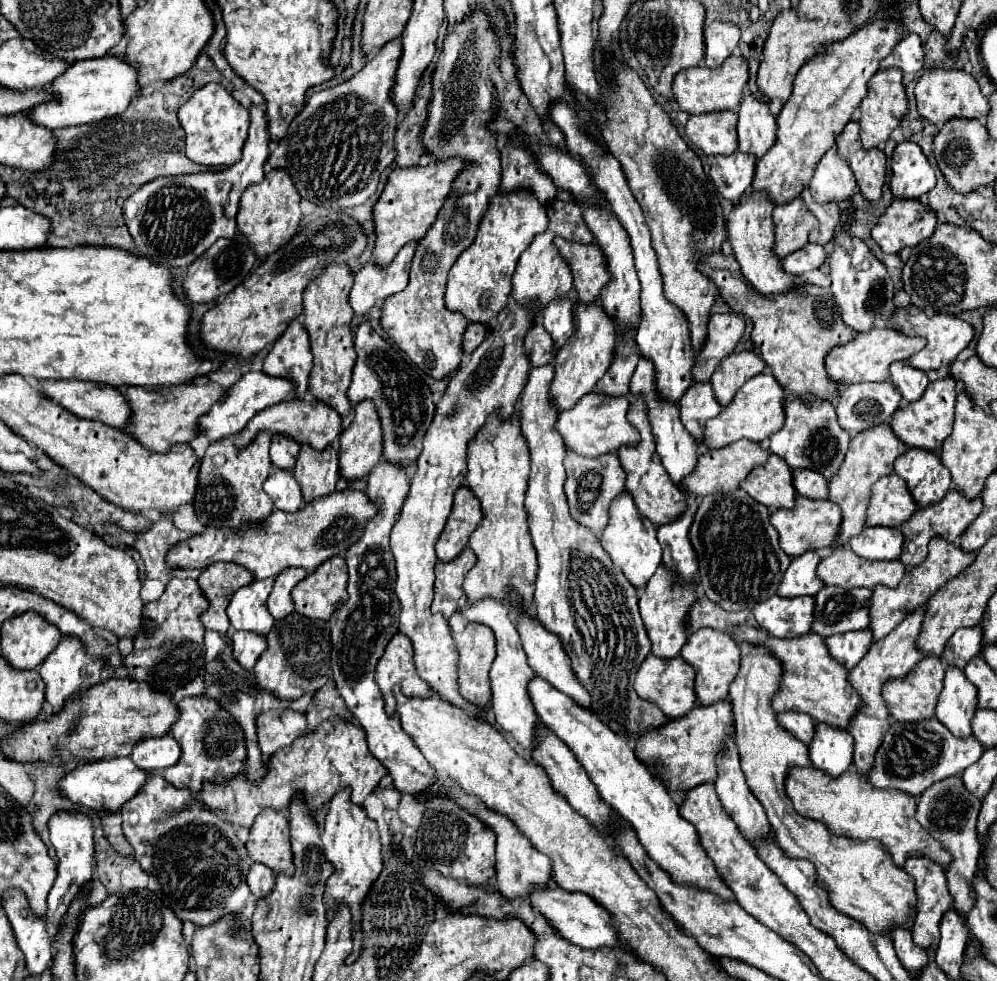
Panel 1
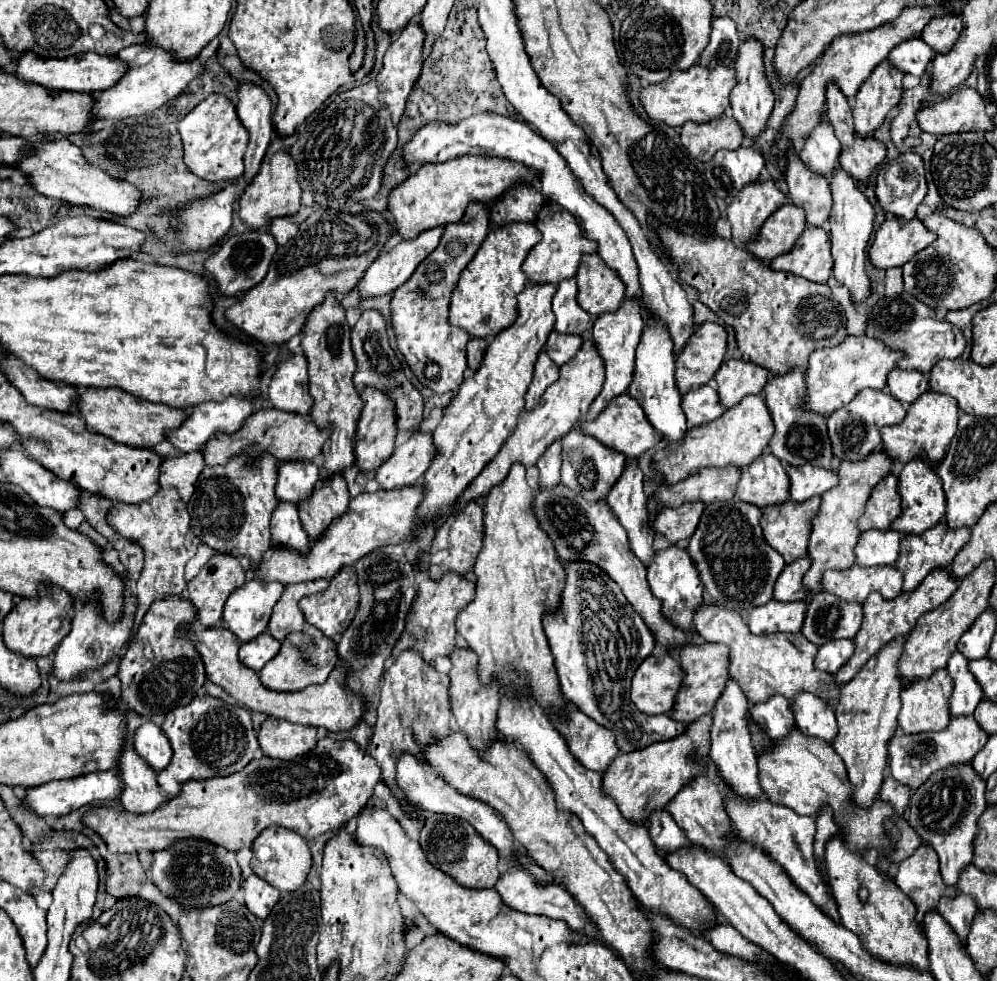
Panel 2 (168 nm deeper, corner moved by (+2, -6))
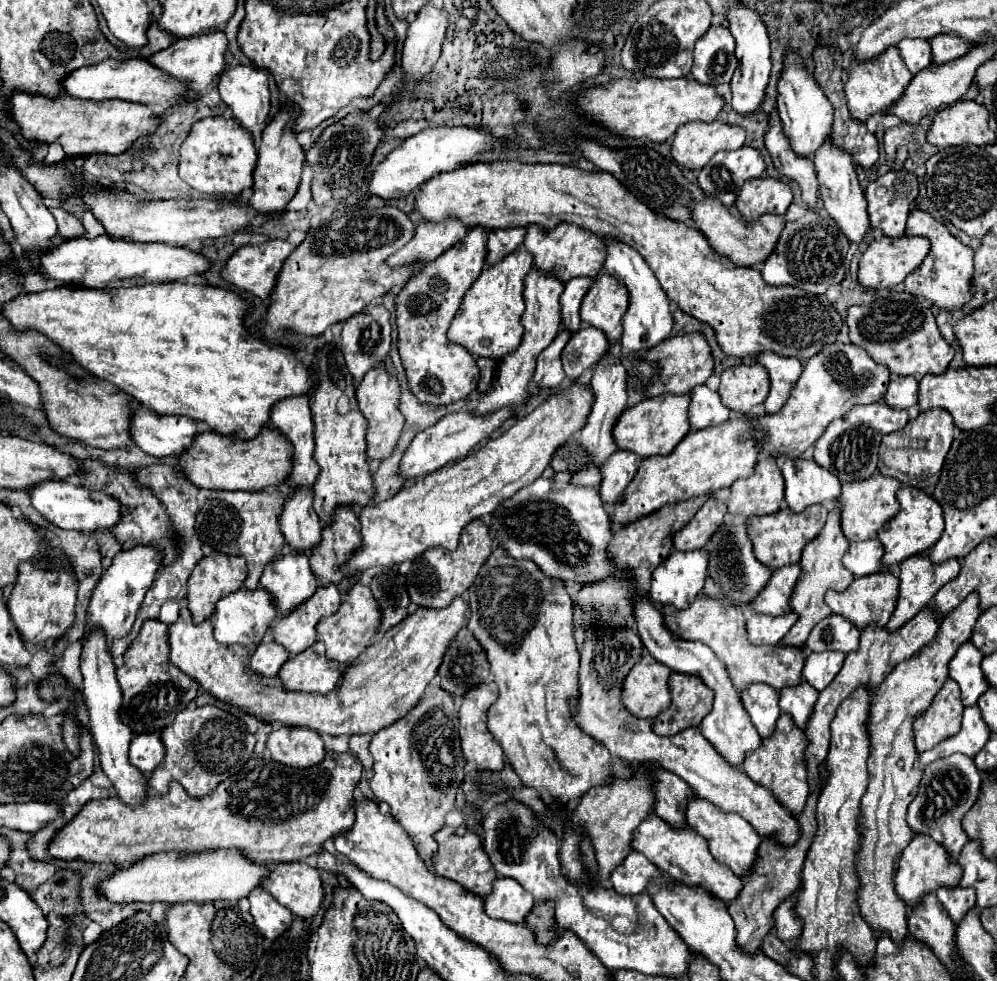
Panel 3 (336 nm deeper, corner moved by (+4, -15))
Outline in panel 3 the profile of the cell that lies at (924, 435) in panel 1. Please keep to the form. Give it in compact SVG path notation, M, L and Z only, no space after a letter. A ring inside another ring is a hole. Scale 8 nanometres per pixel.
M932 408L920 412L920 416L916 420L910 420L906 428L884 436L878 452L878 470L884 476L898 478L906 486L932 490L940 476L952 440L954 440L954 420L946 410Z

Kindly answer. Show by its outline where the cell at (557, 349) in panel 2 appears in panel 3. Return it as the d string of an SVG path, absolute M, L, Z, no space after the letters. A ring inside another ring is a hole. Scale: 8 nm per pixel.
M592 326L582 328L570 338L566 348L562 350L564 372L572 378L582 376L584 370L598 364L598 360L608 352L608 348L610 348L610 342L604 336L604 332Z

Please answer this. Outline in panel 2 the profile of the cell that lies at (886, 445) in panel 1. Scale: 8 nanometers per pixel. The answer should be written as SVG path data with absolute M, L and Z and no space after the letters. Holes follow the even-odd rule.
M874 451L874 455L868 455L866 459L862 459L862 463L846 463L846 461L840 463L838 485L832 487L830 491L826 491L826 495L822 495L820 513L818 513L818 517L814 517L814 523L812 523L814 529L812 529L810 545L808 545L808 551L812 557L812 567L804 575L804 585L812 593L816 593L820 589L820 579L826 569L848 569L856 563L854 547L856 547L856 541L860 535L858 519L866 511L866 503L870 499L872 489L880 483L880 479L890 475L892 467L894 467L892 459L884 451Z

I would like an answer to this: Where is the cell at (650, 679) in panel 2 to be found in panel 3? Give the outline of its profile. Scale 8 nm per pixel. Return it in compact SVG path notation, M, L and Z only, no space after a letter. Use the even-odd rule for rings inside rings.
M644 654L622 684L622 704L636 718L654 718L670 706L670 668Z

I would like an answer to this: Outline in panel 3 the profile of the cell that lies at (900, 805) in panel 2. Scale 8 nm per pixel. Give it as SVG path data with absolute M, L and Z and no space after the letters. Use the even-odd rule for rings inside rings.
M970 594L960 608L952 610L952 614L944 616L940 622L938 634L932 644L926 644L916 656L900 662L886 680L876 688L870 702L870 718L868 718L868 734L870 734L870 756L868 756L868 790L862 796L860 804L860 850L856 852L856 874L860 880L858 890L858 906L866 924L876 932L888 932L896 944L902 944L908 936L906 928L906 912L908 906L896 896L894 886L894 864L904 846L912 840L914 832L906 822L906 808L916 796L916 788L922 778L922 766L918 760L918 752L914 748L914 732L912 724L916 716L924 714L932 704L936 692L948 678L948 662L956 654L956 650L970 640L974 624L980 616L978 596Z

